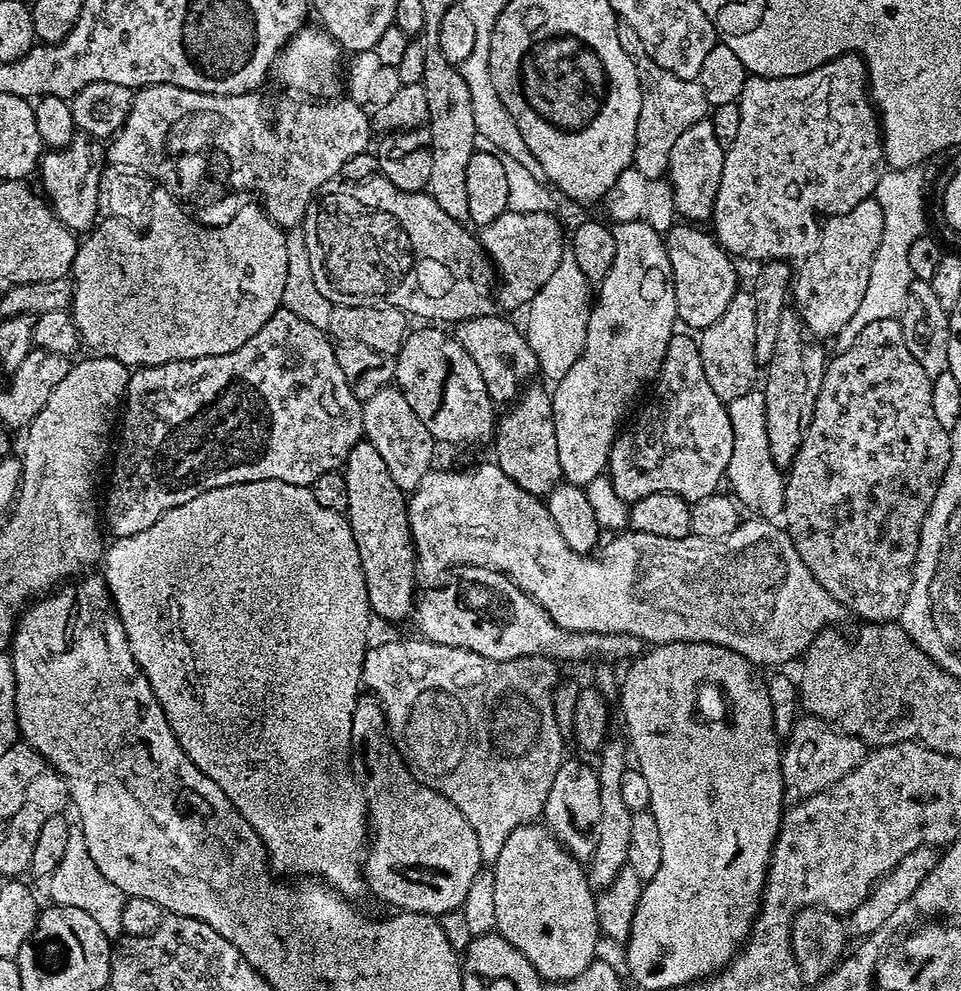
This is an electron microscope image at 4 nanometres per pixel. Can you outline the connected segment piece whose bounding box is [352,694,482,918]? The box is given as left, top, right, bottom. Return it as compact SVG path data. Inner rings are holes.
M362 694L356 700L352 742L358 749L358 756L364 759L362 787L364 799L368 802L370 847L364 857L362 871L367 891L372 891L382 903L393 904L393 909L402 912L421 912L439 918L463 909L466 894L470 894L470 886L482 870L478 834L474 834L470 822L466 822L462 810L458 810L454 802L423 784L409 770L388 733L384 707L371 694Z

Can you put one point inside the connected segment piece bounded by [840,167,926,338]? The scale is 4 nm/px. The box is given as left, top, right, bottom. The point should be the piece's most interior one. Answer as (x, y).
(899, 193)

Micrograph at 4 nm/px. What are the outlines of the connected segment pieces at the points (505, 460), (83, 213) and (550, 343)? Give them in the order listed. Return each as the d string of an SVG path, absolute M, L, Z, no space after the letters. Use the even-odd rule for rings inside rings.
M528 386L516 397L508 413L499 417L494 433L496 456L494 463L522 490L541 498L561 483L558 462L558 434L554 434L552 393L546 387Z
M77 131L72 141L65 148L48 150L41 155L38 165L38 177L44 183L43 191L50 201L51 208L57 218L68 229L76 234L84 234L97 223L100 211L100 180L106 174L106 148L97 137L87 136L85 132Z
M566 254L562 258L558 270L554 270L554 274L550 274L546 286L542 286L538 290L536 297L532 299L531 304L527 305L528 328L526 327L526 335L528 337L528 345L530 346L530 350L536 352L536 363L541 369L557 368L557 370L563 370L574 366L574 362L580 360L582 342L586 338L590 305L594 300L593 289L591 292L588 288L591 287L586 274L582 274L582 270L578 270L578 262L574 262L571 254Z

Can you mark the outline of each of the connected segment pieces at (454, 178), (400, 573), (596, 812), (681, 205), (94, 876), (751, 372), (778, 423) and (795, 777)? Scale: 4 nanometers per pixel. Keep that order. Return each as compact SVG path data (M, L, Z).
M426 52L425 74L422 83L428 99L426 127L432 139L432 157L434 158L427 191L436 199L438 206L442 206L442 210L446 210L446 214L450 214L450 218L464 222L468 220L468 211L470 210L466 188L466 170L470 166L472 153L478 148L478 137L474 126L474 106L470 102L470 90L466 90L466 82L460 77L459 67L451 64L444 56L436 56L436 52Z
M370 443L356 444L342 471L348 495L346 519L358 546L371 615L384 620L409 619L418 596L418 561L410 534L406 494L390 478L382 454Z
M565 759L558 774L554 774L554 786L550 786L550 794L544 803L543 823L573 856L588 858L596 848L596 827L601 814L602 802L598 796L595 767L580 760Z
M705 118L690 126L690 130L685 130L678 142L674 142L674 150L670 150L666 179L672 185L677 213L688 222L711 221L712 203L722 176L726 148L723 143L720 145L710 120Z
M79 824L69 827L65 853L62 854L59 866L49 876L48 883L50 883L50 900L53 903L77 907L78 910L90 914L111 940L119 939L123 935L121 920L126 898L112 882L102 877L101 871L94 865L94 860L86 848L84 831Z
M737 290L730 298L722 318L699 333L698 343L702 354L702 366L706 370L706 382L714 389L714 394L722 401L729 402L742 397L757 383L756 335L758 334L758 314L756 297L751 291Z
M785 310L782 322L778 322L778 342L774 346L772 361L766 365L768 381L762 384L769 454L774 466L781 470L791 468L796 461L802 438L806 438L806 430L814 414L814 402L818 402L818 390L822 390L826 355L811 342L816 343L806 335L804 322L799 315L795 311Z
M807 714L797 719L788 743L783 745L780 753L780 777L784 783L784 798L788 802L799 802L816 792L828 791L830 785L855 770L866 755L866 745L857 736L849 736L827 720Z

